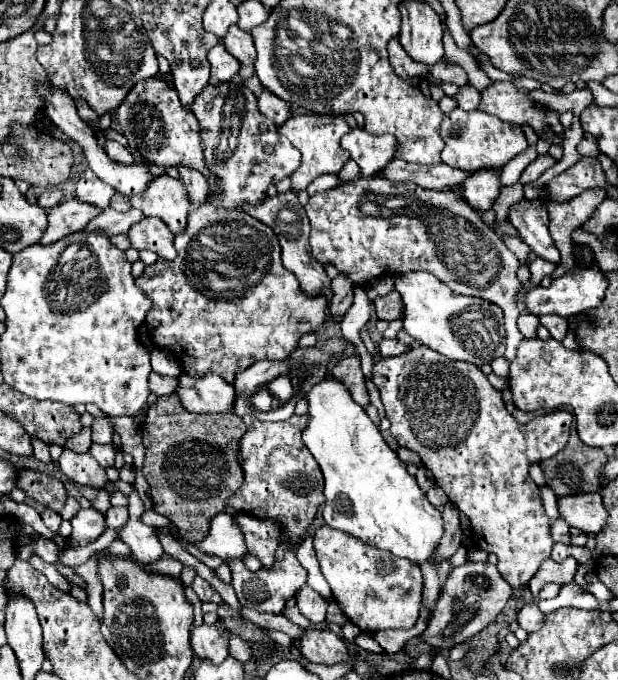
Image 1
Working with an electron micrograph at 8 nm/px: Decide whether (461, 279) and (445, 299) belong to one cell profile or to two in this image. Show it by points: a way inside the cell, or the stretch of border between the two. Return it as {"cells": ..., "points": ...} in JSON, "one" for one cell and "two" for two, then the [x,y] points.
{"cells":"two","points":[[418,271],[434,274],[451,290],[454,290],[454,293],[482,298],[484,301],[493,302],[493,304]]}

